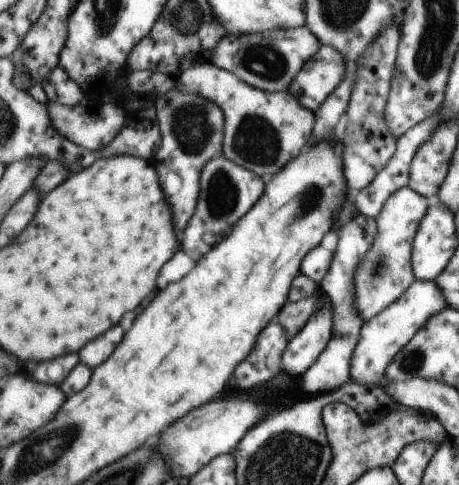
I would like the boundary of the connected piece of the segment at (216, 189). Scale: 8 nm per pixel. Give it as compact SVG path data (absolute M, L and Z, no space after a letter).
M221 154L209 161L204 166L202 177L200 178L200 199L196 206L196 213L193 214L192 221L189 222L189 230L185 230L185 254L191 260L199 260L205 256L211 248L215 248L227 232L235 226L235 222L245 216L251 206L261 198L263 194L263 180L255 176L253 172L246 170L243 166L229 161Z

